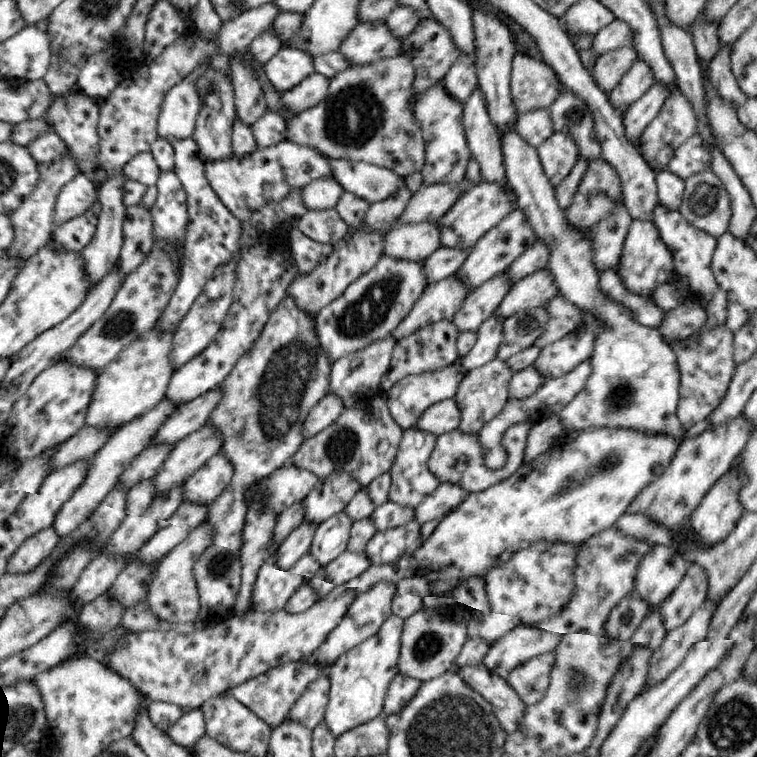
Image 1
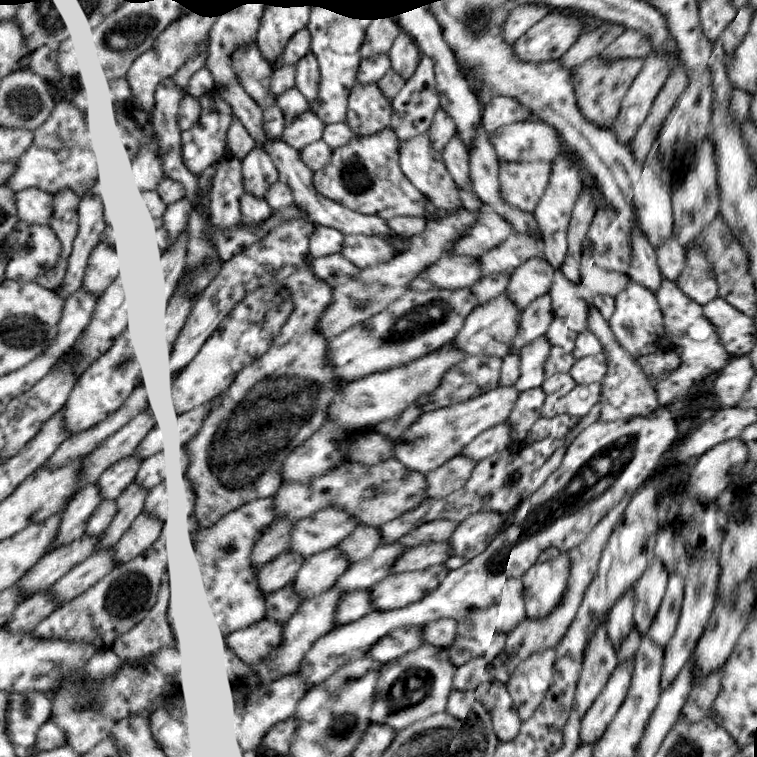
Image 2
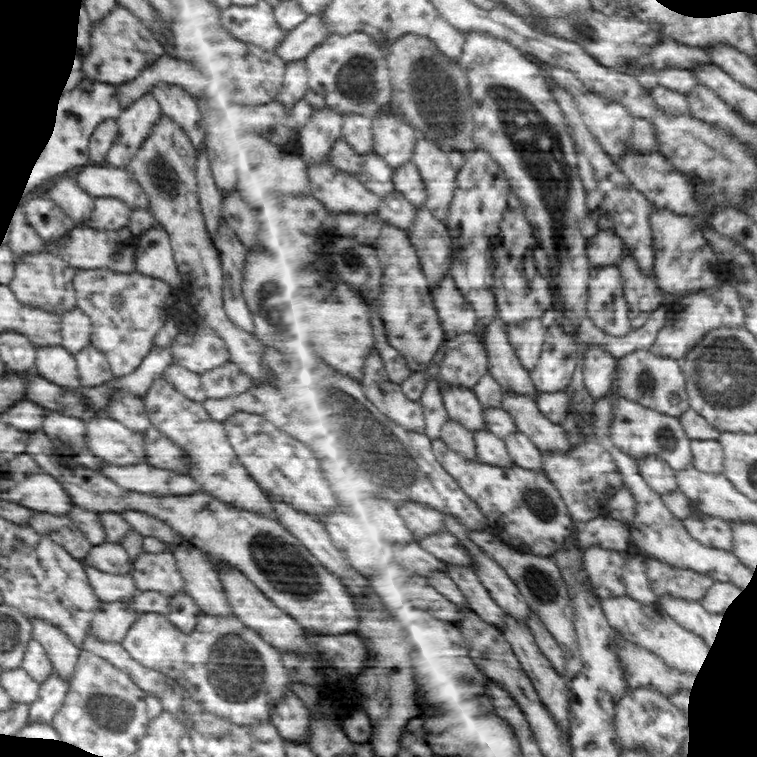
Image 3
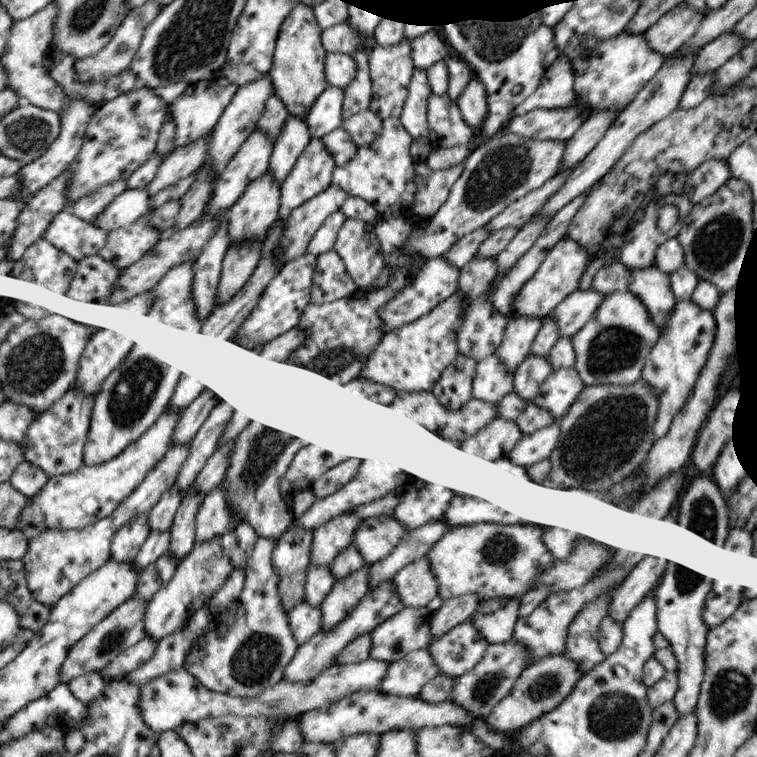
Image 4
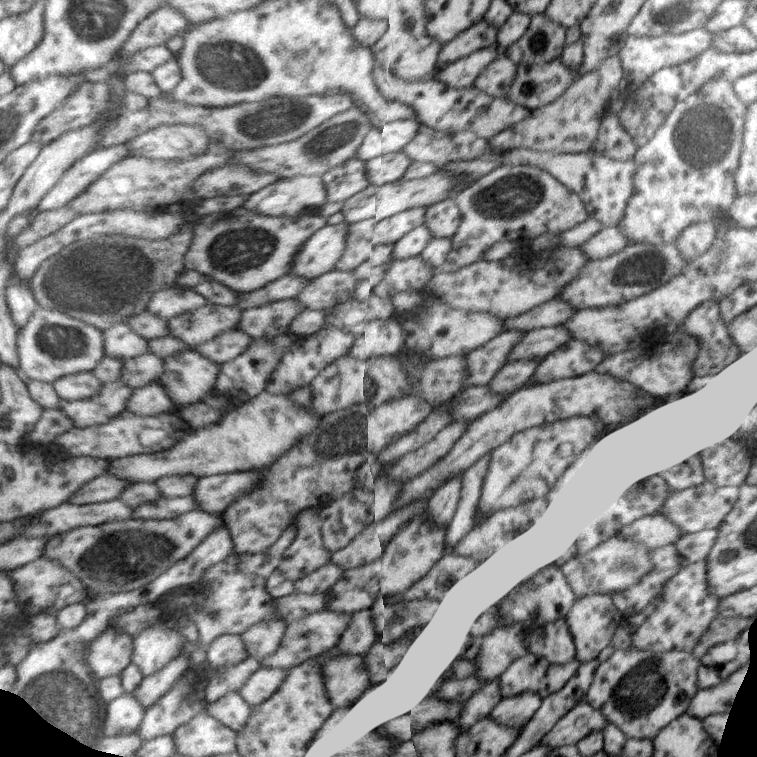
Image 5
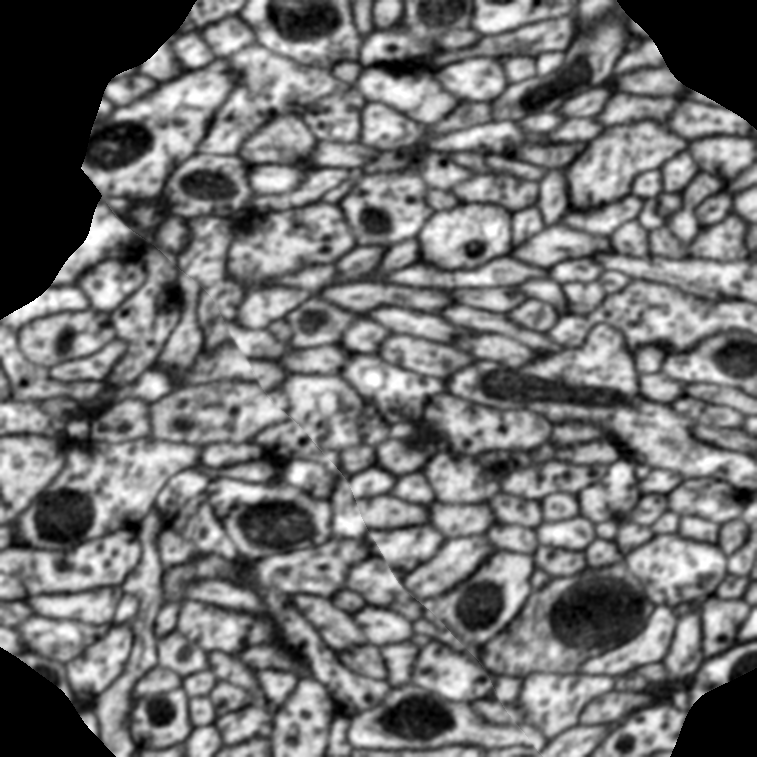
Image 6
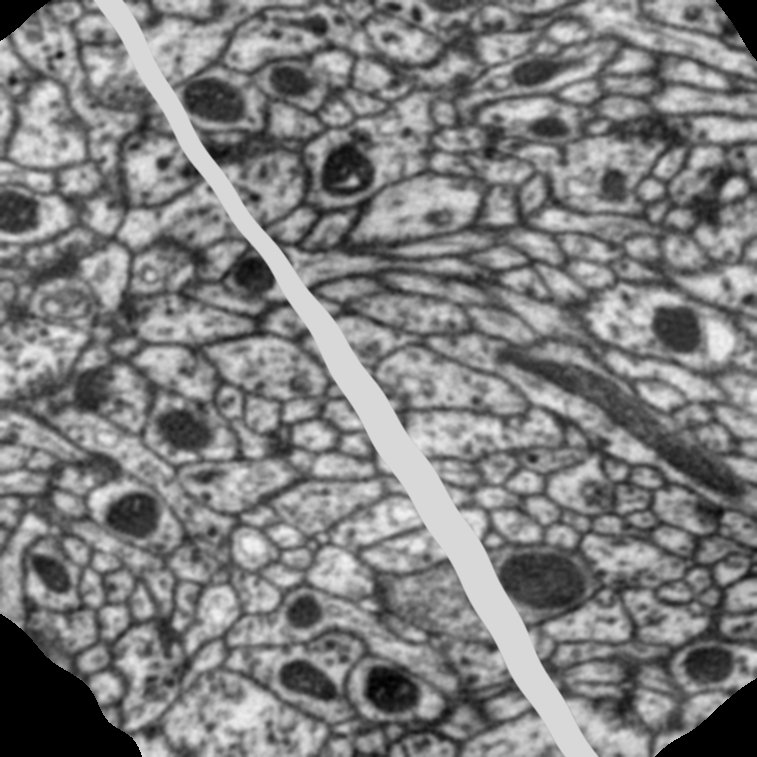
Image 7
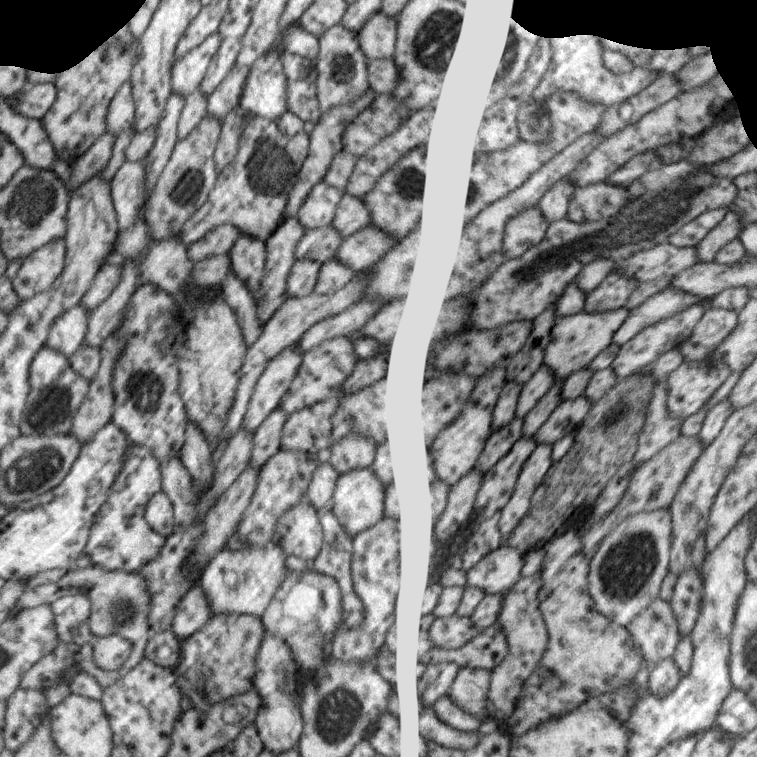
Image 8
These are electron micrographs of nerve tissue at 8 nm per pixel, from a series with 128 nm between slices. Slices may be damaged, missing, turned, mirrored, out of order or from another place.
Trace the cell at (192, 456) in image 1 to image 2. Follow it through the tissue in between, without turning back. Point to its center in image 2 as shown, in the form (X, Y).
(152, 472)

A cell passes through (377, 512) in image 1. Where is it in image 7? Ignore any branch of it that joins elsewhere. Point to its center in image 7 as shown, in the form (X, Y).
(393, 516)

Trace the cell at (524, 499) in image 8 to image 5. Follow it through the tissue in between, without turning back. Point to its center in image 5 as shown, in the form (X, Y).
(245, 248)

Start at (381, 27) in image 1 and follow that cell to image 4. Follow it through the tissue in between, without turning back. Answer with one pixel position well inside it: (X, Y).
(390, 72)

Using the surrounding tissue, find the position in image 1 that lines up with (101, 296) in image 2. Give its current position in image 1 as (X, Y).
(145, 249)

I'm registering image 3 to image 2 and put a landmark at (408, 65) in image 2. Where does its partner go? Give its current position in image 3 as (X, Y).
(16, 235)

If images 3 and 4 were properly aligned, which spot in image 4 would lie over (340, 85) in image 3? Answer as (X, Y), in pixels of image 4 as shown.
(600, 329)

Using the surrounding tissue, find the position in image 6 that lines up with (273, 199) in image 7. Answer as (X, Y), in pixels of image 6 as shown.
(305, 256)

